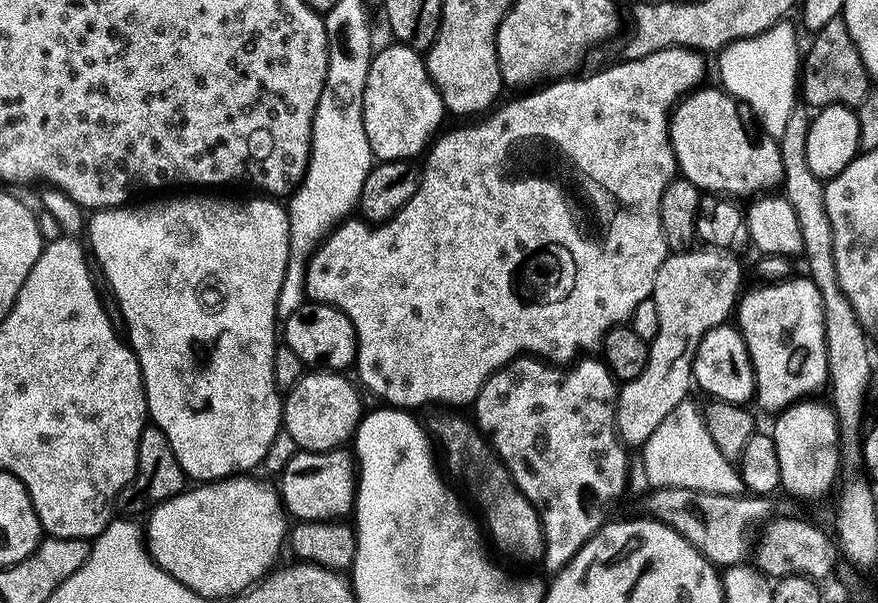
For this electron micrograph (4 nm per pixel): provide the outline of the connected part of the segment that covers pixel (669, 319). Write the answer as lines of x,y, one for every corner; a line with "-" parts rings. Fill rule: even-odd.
687,250
673,253
662,264
653,284
652,299
658,309
658,336
649,345
646,366
643,373
634,381
625,383
617,395
616,428
625,445
632,450
639,449
648,443
650,437
678,408
687,403
690,390
694,388
693,363
696,360
699,346
710,330
723,327
731,314
737,309
742,289
736,284
736,268
741,264
737,257
712,250

